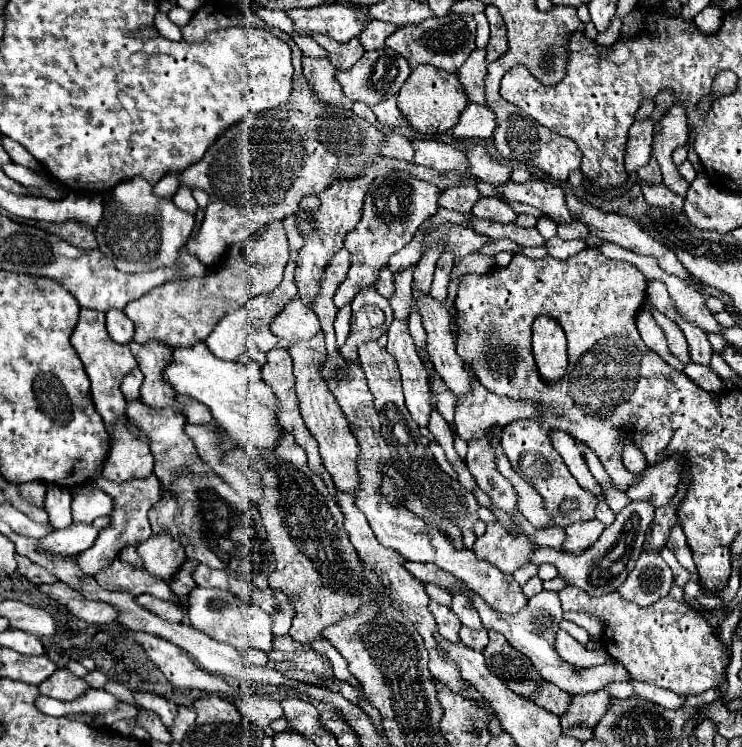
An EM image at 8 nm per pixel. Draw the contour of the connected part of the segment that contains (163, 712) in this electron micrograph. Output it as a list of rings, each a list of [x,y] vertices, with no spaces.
[[[141,692],[135,694],[135,700],[137,700],[137,704],[141,704],[141,706],[145,706],[147,710],[155,712],[155,714],[161,718],[163,726],[165,726],[167,730],[171,730],[173,720],[175,720],[175,716],[177,716],[177,706],[175,706],[171,700],[161,698],[161,696],[157,696],[157,694],[141,694]]]

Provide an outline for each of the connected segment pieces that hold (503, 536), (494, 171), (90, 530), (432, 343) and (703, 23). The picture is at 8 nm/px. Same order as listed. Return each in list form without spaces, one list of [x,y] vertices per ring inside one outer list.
[[[499,520],[487,524],[487,530],[481,538],[477,538],[473,552],[481,560],[489,560],[493,566],[497,566],[505,574],[513,574],[521,566],[531,564],[531,554],[535,550],[535,544],[521,534],[519,526],[513,522],[511,532],[503,528]]]
[[[471,142],[469,144],[469,148],[465,150],[467,170],[483,182],[493,182],[493,184],[507,182],[509,174],[511,174],[511,166],[499,164],[499,160],[495,160],[491,156],[491,152],[485,144],[487,142]]]
[[[73,522],[71,526],[63,530],[53,530],[43,540],[39,540],[39,550],[51,554],[77,556],[79,552],[93,546],[95,538],[97,538],[97,528],[93,528],[91,524]]]
[[[453,270],[451,272],[451,282],[449,282],[449,288],[447,288],[447,298],[443,302],[437,302],[433,300],[431,296],[421,296],[419,300],[419,312],[421,312],[421,318],[423,318],[423,326],[425,326],[425,332],[427,332],[427,350],[429,350],[429,356],[435,364],[435,372],[441,376],[441,380],[445,382],[445,386],[455,394],[455,398],[465,398],[465,394],[469,392],[471,388],[471,376],[465,368],[465,364],[461,362],[461,358],[457,356],[455,352],[455,336],[451,334],[451,306],[455,302],[455,292],[457,292],[457,284],[459,284],[459,270]]]
[[[707,6],[701,14],[697,14],[695,18],[695,24],[699,30],[705,30],[705,34],[713,34],[719,30],[721,26],[721,20],[723,20],[723,10],[719,6]]]

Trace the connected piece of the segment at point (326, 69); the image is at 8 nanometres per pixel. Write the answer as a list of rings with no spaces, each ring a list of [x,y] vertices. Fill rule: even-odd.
[[[305,56],[303,58],[303,74],[309,80],[309,84],[319,100],[335,104],[335,106],[343,106],[343,108],[353,106],[353,102],[349,102],[349,98],[345,98],[341,86],[335,80],[337,68],[333,68],[327,58]]]

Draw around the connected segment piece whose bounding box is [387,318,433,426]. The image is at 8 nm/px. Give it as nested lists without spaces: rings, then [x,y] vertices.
[[[395,318],[387,330],[387,336],[389,336],[387,352],[397,360],[401,370],[407,410],[419,426],[427,426],[431,410],[433,410],[431,392],[429,392],[429,376],[417,354],[413,338],[409,334],[407,320]]]

